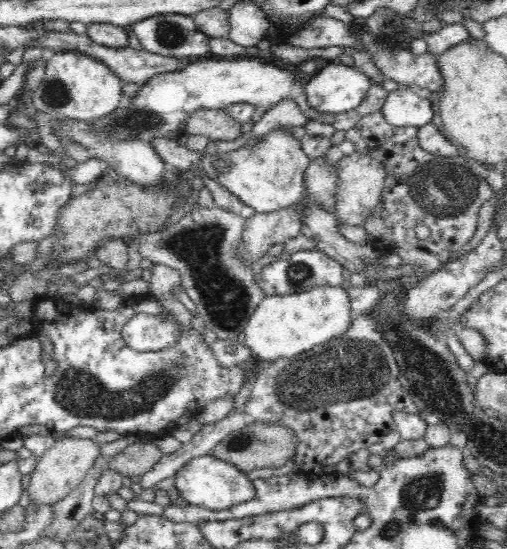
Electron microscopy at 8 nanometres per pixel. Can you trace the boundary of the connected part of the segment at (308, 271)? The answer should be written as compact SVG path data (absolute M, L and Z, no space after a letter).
M315 248L312 250L299 250L292 253L288 260L277 260L265 265L261 270L261 280L258 285L266 296L299 294L307 292L311 287L331 286L341 287L343 284L343 265L331 259L327 254Z

